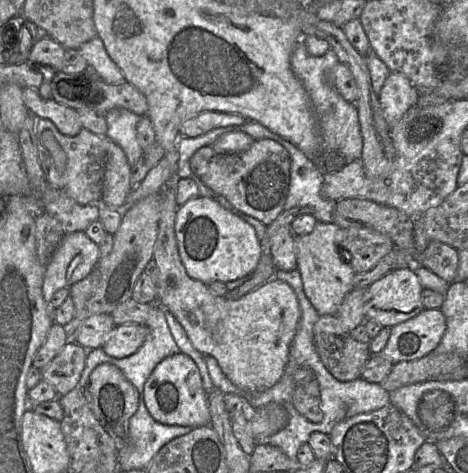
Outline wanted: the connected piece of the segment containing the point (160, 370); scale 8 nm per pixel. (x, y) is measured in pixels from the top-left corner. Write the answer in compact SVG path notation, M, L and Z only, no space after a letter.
M179 352L163 359L144 385L144 402L151 416L165 425L209 426L211 415L208 393L204 390L200 371L188 355Z

